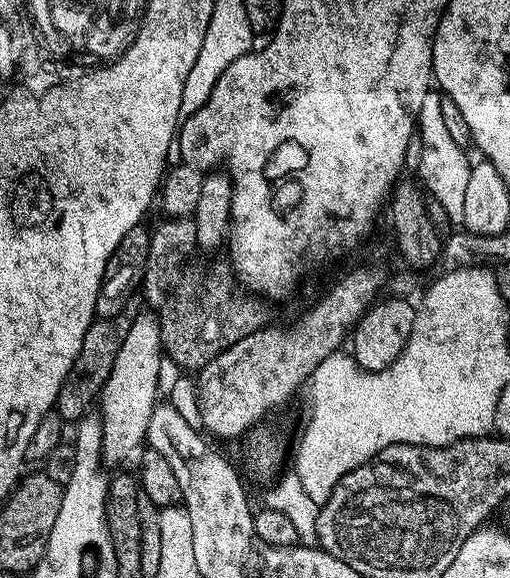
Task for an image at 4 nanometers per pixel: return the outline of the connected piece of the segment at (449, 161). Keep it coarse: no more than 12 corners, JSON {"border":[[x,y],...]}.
{"border":[[441,95],[418,104],[423,189],[463,220],[472,166],[442,120]]}

